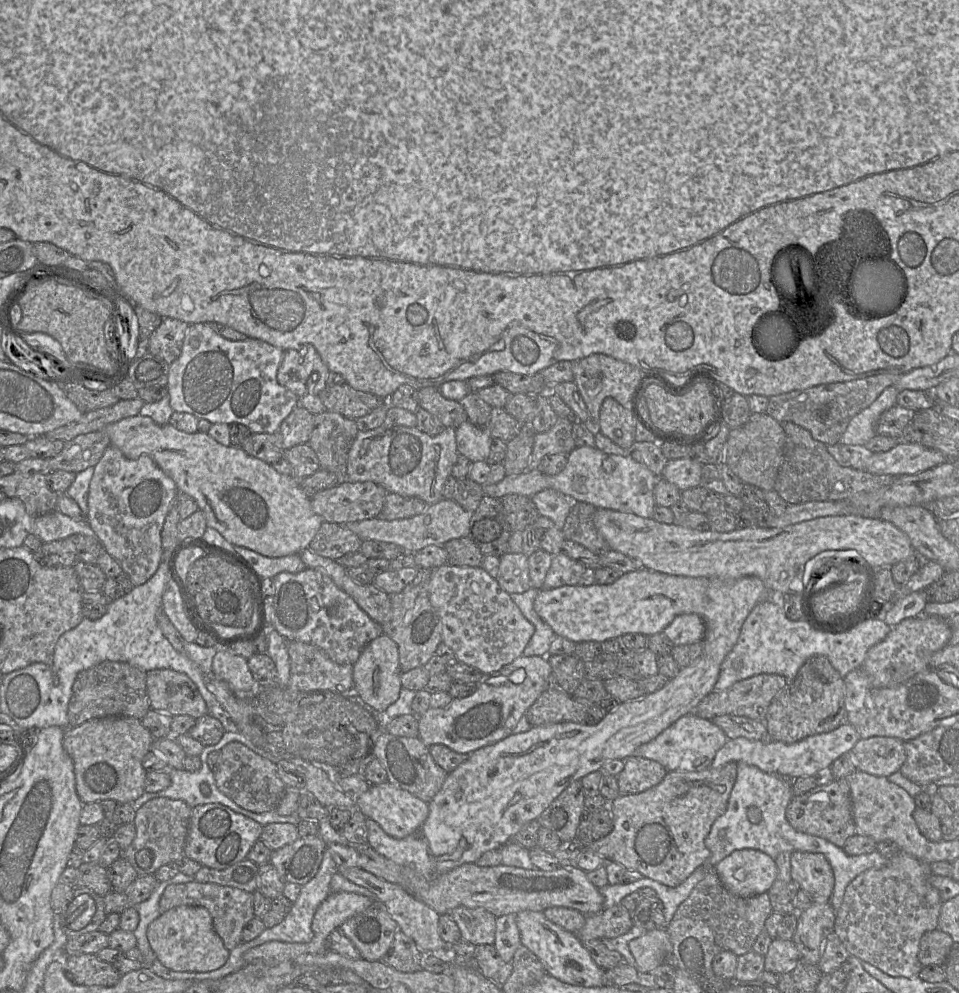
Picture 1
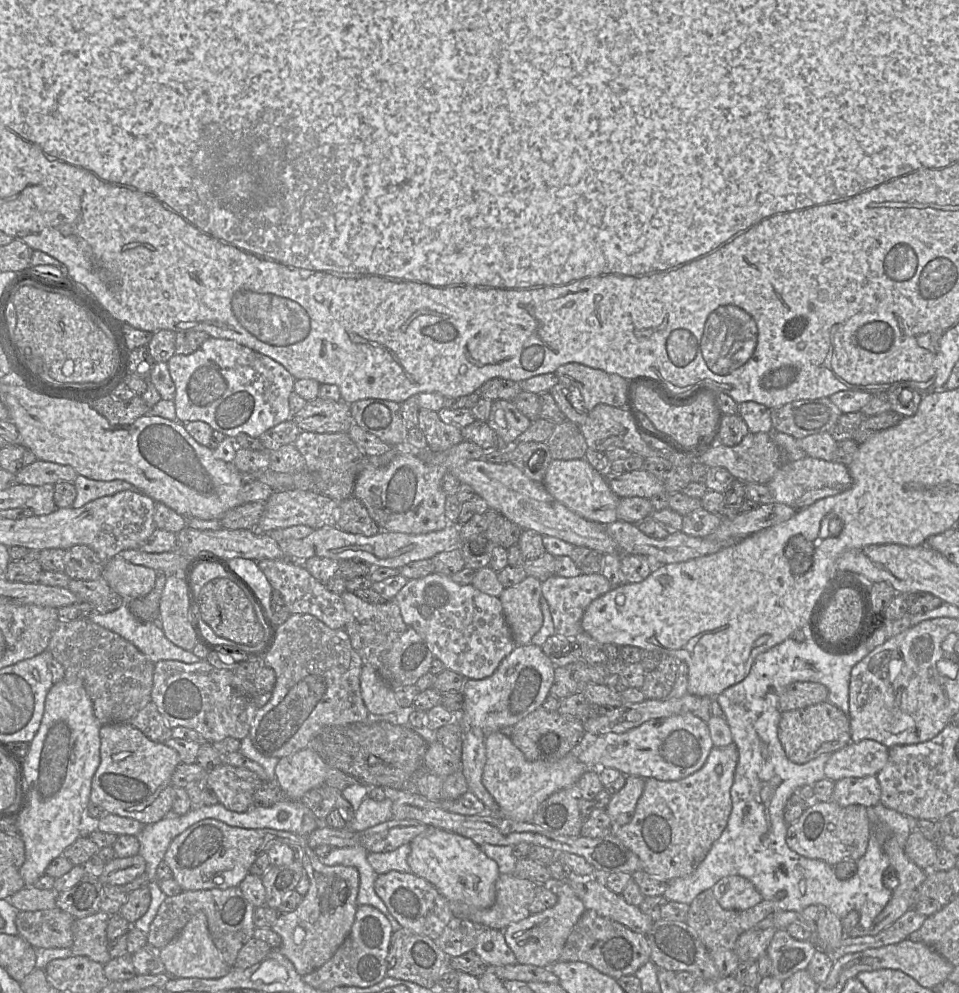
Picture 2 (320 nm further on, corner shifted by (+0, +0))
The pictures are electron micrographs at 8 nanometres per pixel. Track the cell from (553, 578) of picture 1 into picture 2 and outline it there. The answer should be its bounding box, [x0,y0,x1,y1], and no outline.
[541,573,614,639]

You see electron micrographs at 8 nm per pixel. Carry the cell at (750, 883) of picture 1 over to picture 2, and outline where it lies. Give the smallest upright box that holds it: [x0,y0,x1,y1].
[713,875,763,910]

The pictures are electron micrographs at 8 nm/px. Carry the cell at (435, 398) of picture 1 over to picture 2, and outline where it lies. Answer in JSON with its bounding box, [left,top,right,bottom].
[417,409,464,452]

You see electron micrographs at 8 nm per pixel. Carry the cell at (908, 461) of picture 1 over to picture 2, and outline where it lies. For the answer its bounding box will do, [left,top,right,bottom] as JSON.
[767,456,852,510]

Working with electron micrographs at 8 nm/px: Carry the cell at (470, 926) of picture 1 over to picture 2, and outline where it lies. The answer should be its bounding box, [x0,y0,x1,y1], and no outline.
[474,928,518,969]

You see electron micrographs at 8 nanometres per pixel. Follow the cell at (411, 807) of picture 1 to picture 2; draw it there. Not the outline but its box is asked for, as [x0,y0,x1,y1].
[408,827,500,909]

